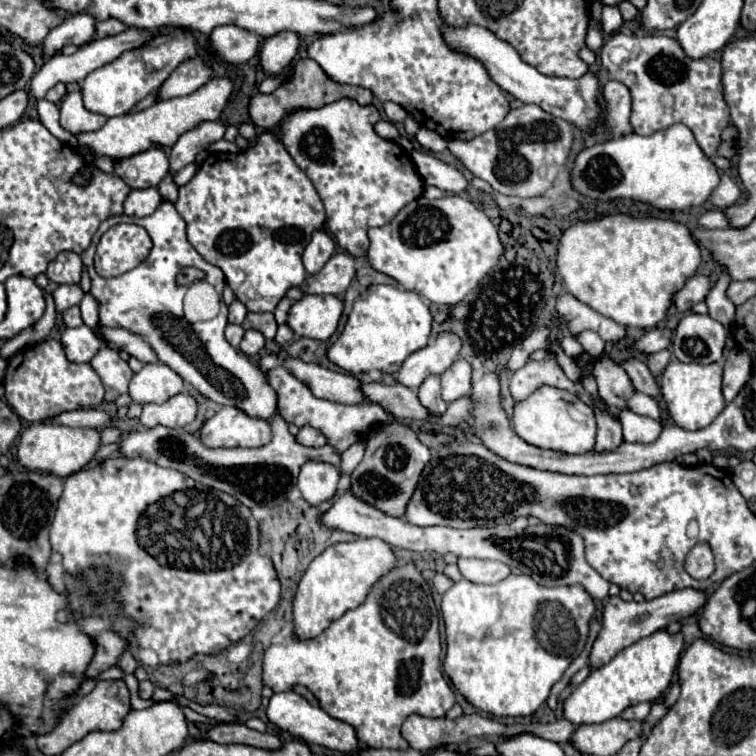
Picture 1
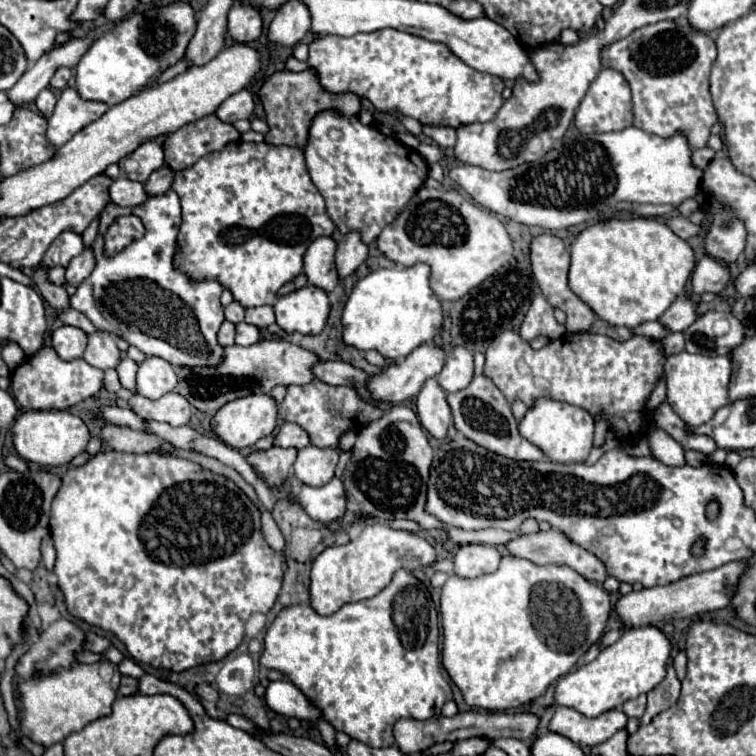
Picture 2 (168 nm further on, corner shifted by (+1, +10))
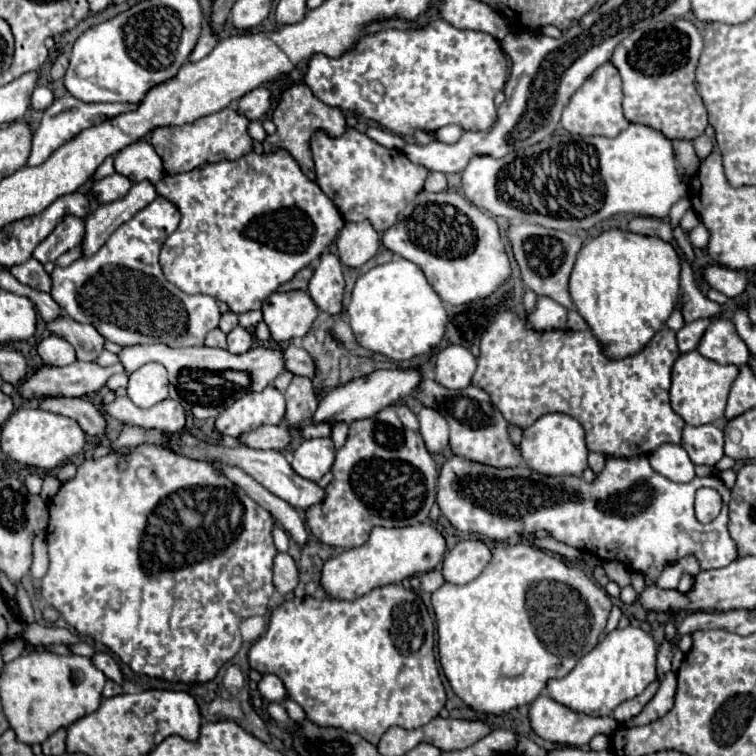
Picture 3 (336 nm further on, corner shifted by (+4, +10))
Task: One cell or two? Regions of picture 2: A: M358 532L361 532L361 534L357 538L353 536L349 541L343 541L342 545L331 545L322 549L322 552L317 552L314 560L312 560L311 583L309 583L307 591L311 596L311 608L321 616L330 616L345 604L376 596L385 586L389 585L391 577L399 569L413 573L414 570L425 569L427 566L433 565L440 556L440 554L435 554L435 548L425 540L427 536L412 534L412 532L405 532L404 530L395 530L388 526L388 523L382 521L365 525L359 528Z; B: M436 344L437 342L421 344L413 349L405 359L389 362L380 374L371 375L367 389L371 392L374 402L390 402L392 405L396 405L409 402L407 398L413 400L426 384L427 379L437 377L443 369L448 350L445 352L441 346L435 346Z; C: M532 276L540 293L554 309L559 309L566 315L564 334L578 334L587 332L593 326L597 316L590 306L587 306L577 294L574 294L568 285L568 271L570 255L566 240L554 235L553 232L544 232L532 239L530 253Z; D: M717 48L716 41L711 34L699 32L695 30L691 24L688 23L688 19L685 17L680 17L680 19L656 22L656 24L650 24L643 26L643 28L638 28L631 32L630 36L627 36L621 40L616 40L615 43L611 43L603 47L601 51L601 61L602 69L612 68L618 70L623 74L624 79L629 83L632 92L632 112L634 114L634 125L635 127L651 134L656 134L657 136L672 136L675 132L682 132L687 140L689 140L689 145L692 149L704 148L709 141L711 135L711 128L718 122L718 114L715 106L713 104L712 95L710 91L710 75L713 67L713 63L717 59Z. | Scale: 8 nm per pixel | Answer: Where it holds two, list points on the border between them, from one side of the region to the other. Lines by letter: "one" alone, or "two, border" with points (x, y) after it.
A: one
B: one
C: one
D: one

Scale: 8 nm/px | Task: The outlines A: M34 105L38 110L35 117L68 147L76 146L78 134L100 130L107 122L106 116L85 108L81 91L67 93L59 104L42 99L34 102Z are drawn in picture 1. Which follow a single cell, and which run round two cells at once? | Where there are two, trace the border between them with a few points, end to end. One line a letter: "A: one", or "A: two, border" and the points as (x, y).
A: two, border (58, 104), (59, 123), (75, 136)

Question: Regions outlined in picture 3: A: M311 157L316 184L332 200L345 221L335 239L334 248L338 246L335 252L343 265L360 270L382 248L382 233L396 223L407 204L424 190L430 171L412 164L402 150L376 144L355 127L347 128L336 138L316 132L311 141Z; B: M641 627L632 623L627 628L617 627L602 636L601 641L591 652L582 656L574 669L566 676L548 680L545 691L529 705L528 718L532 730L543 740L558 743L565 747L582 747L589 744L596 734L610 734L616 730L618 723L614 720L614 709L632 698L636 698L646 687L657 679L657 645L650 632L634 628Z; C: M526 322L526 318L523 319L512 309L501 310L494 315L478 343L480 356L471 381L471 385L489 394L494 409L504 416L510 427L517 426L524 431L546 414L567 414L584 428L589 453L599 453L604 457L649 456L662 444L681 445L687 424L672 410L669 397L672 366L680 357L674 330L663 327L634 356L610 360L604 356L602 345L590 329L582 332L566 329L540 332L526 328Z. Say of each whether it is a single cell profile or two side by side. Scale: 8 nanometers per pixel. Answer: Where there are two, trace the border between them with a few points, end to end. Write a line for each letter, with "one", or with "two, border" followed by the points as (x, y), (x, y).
A: two, border (345, 222), (366, 219), (380, 235)
B: two, border (544, 692), (575, 711), (587, 715), (607, 715), (612, 717)
C: one

